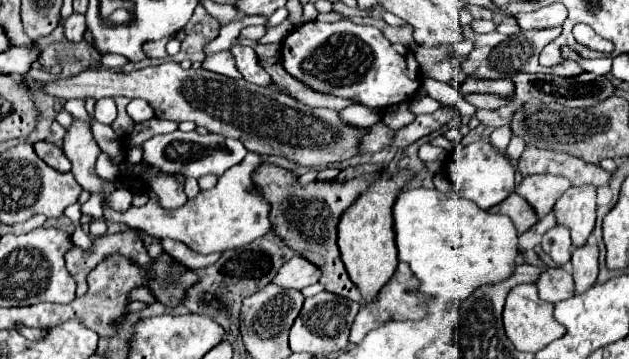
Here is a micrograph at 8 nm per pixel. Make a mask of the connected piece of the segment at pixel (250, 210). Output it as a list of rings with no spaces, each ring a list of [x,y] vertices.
[[[247,153],[239,165],[227,169],[223,177],[219,177],[213,189],[199,191],[197,197],[187,199],[187,203],[177,209],[163,209],[159,205],[157,195],[151,189],[147,189],[149,201],[143,207],[131,207],[125,213],[115,213],[111,209],[105,209],[105,219],[123,223],[129,229],[139,229],[159,239],[169,237],[181,241],[193,251],[205,255],[209,251],[223,253],[227,249],[247,245],[253,239],[263,237],[271,229],[269,201],[263,197],[263,193],[259,193],[259,189],[253,183],[253,171],[257,171],[259,165],[261,157],[255,153]]]

